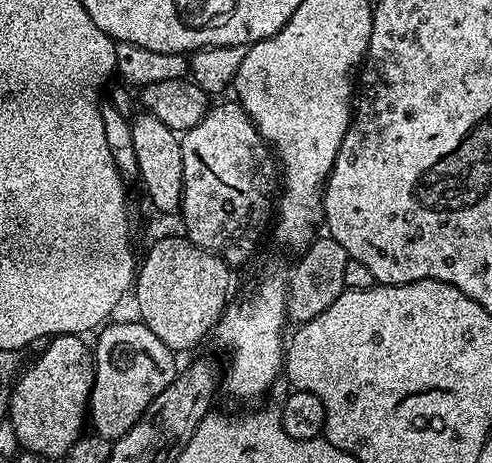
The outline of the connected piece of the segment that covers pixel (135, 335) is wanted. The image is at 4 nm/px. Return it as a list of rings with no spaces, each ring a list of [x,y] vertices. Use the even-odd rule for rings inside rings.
[[[140,320],[133,321],[111,321],[103,325],[97,335],[98,343],[95,341],[92,346],[94,383],[90,393],[88,422],[94,425],[93,433],[99,438],[113,440],[124,436],[124,432],[128,432],[128,428],[144,416],[148,404],[152,404],[164,388],[174,383],[180,370],[180,366],[174,363],[175,351],[170,350],[168,344],[152,332],[152,328]]]

